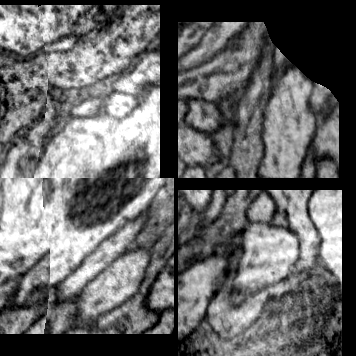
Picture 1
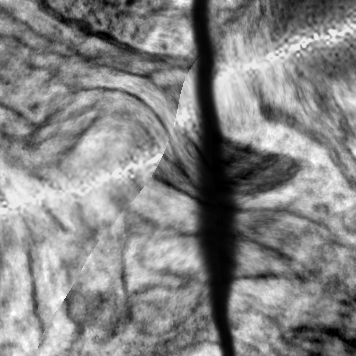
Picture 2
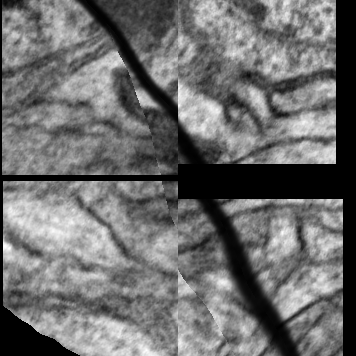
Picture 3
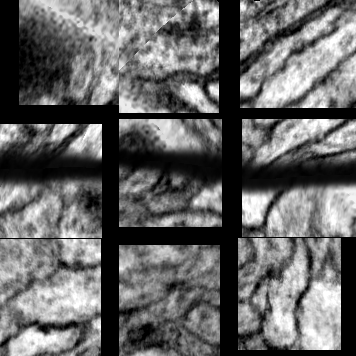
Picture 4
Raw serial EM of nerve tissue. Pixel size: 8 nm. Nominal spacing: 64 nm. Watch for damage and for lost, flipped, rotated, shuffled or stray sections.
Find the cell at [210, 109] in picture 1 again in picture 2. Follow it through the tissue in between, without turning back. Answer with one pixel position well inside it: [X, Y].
[55, 138]

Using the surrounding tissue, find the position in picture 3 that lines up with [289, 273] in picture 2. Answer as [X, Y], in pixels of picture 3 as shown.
[65, 187]

